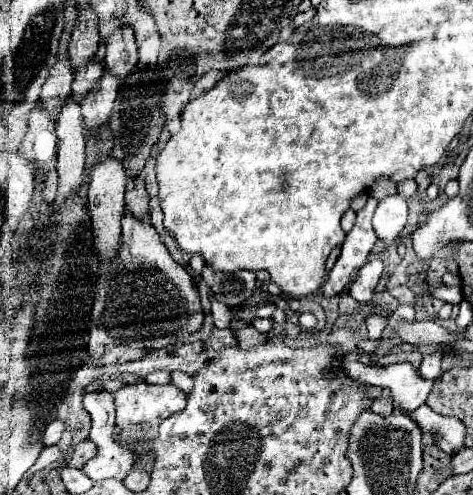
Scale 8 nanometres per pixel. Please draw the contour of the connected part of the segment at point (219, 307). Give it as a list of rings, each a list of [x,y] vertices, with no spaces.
[[[210,293],[210,311],[212,311],[212,317],[214,317],[214,325],[224,329],[224,327],[230,327],[230,321],[232,321],[232,313],[230,313],[230,307],[226,307],[224,303],[220,303],[212,293]]]

